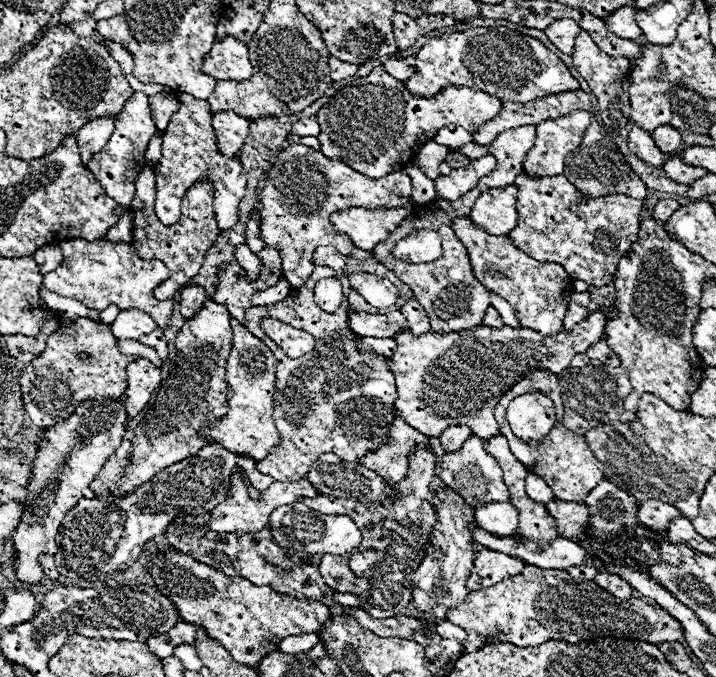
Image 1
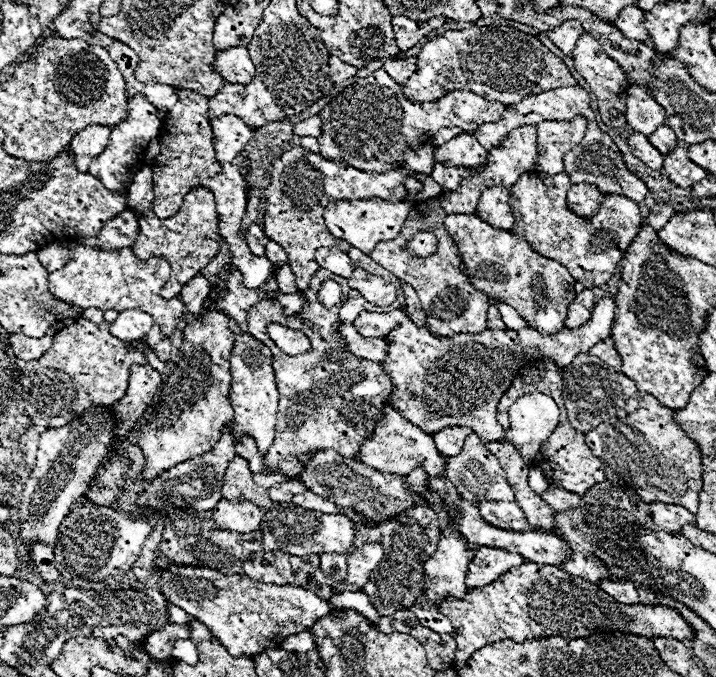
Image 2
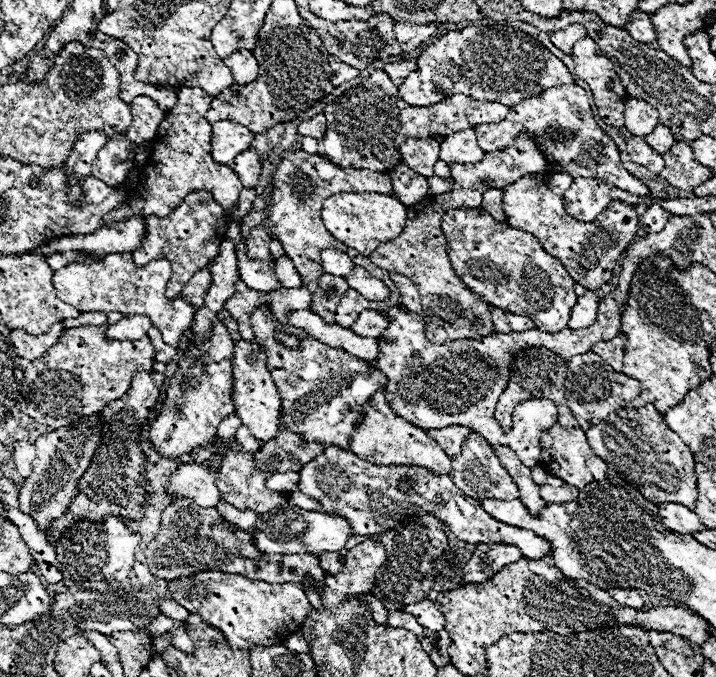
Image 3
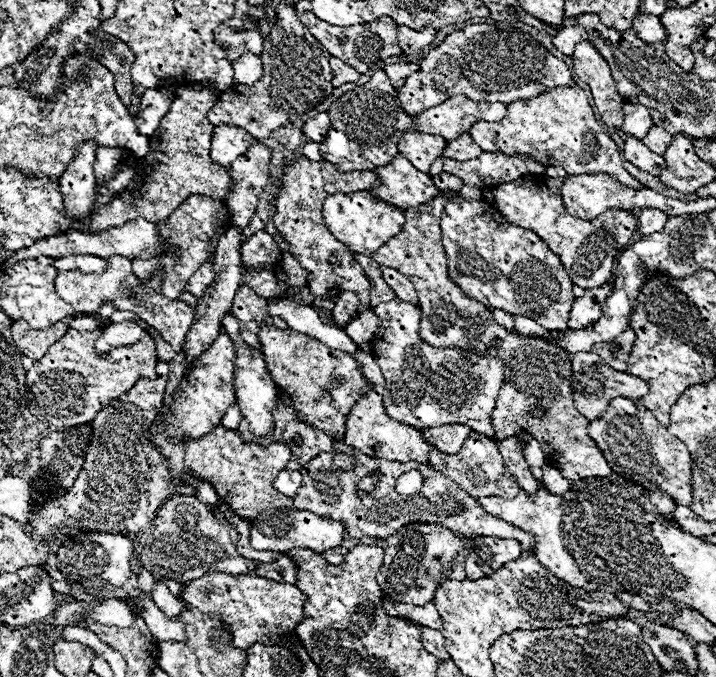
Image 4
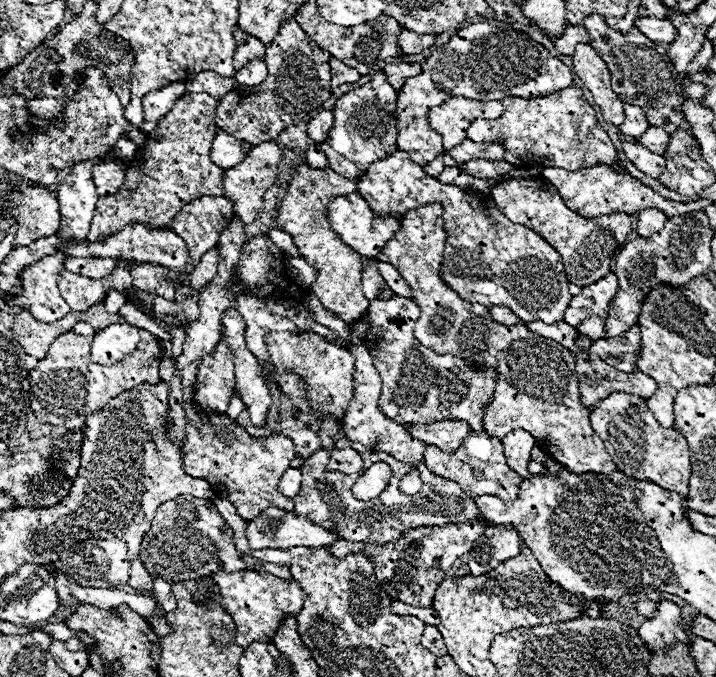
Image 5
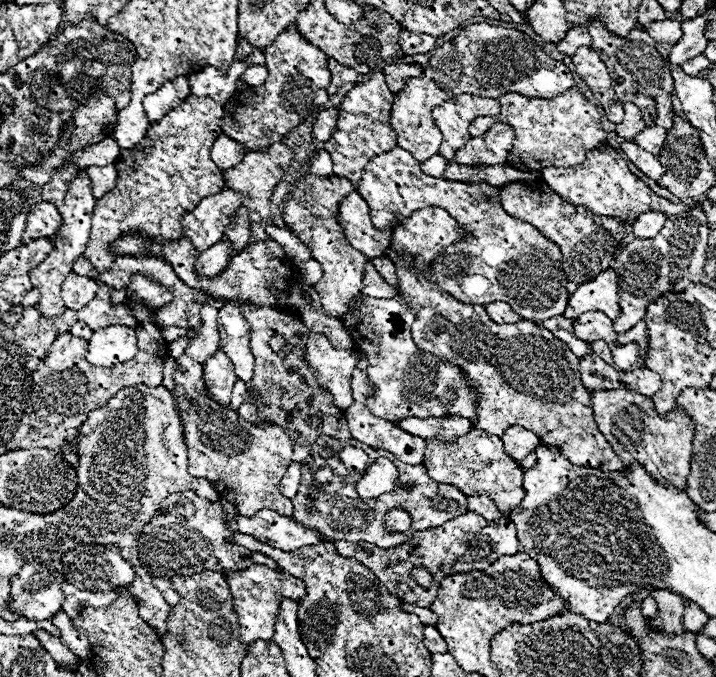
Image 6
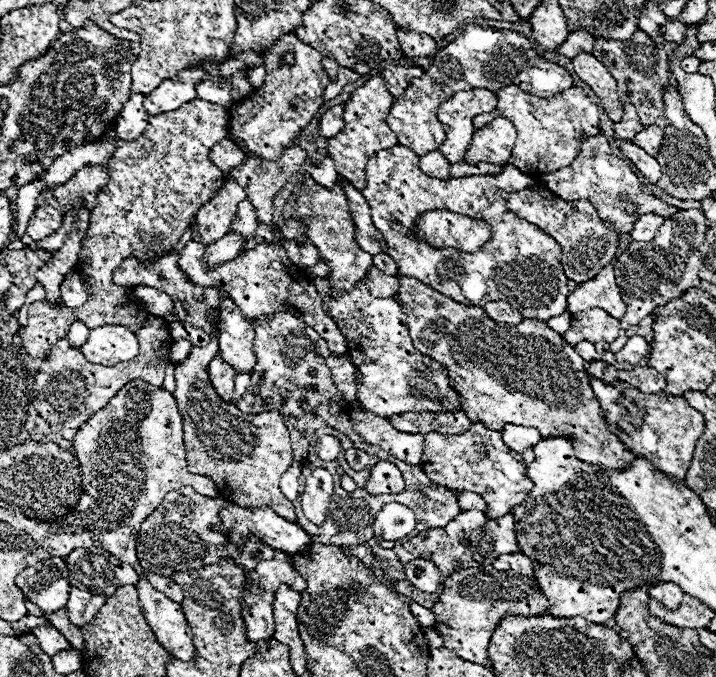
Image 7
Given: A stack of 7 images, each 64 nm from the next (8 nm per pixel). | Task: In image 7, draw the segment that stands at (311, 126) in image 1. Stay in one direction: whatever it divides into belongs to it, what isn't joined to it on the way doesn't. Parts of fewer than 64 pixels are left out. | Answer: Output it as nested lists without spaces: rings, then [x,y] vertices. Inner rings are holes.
[[[334,106],[330,108],[322,118],[320,118],[320,132],[326,138],[336,136],[344,128],[344,106]]]

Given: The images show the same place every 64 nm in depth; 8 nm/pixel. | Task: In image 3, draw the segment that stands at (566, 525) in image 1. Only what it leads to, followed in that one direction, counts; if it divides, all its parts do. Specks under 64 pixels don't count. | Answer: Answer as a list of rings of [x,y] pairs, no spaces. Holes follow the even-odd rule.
[[[548,474],[546,484],[540,486],[540,496],[550,502],[566,502],[566,500],[576,500],[578,490],[562,480],[558,480],[554,474]]]

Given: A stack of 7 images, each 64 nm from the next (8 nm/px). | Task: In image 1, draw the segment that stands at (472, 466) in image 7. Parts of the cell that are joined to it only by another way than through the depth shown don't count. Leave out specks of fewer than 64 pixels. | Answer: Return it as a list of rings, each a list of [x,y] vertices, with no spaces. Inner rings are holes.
[[[474,434],[470,436],[470,440],[466,440],[466,444],[462,444],[458,452],[440,456],[438,474],[442,482],[450,486],[454,492],[458,492],[472,508],[478,508],[480,504],[486,504],[486,502],[508,502],[510,500],[510,492],[502,480],[502,470],[496,458],[484,450],[484,442]]]

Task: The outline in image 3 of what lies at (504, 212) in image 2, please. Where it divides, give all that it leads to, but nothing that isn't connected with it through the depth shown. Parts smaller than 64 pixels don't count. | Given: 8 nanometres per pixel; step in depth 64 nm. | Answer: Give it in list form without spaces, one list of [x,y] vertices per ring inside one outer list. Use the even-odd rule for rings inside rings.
[[[498,188],[486,190],[484,198],[482,198],[482,208],[488,210],[498,222],[506,222],[506,214],[502,210],[502,190],[498,190]]]

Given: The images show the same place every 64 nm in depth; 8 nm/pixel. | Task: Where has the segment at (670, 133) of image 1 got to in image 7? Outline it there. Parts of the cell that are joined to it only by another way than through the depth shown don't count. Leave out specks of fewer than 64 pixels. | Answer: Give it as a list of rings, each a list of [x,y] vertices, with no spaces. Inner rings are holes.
[[[646,126],[642,132],[638,132],[638,136],[634,136],[634,144],[638,144],[638,148],[642,148],[644,152],[650,152],[650,156],[656,156],[662,144],[662,136],[664,130],[658,126]]]

